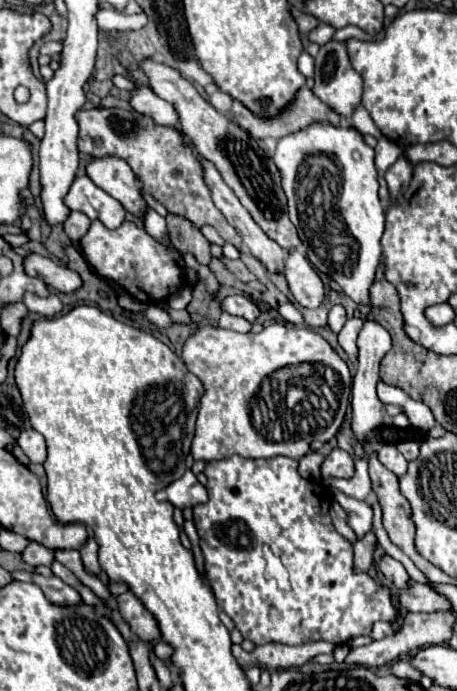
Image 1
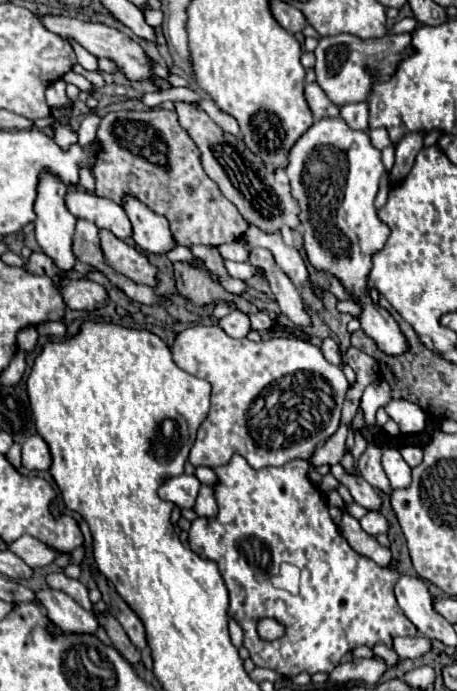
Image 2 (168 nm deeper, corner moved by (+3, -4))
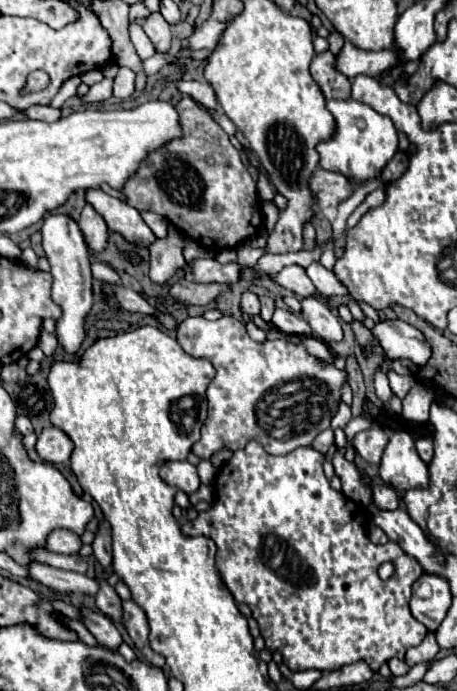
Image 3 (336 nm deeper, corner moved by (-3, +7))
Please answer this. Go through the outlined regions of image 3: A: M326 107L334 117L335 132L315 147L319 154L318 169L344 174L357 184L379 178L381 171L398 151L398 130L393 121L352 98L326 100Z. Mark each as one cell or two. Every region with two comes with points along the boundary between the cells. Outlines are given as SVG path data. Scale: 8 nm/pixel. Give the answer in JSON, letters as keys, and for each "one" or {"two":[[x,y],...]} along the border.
{"A":"one"}

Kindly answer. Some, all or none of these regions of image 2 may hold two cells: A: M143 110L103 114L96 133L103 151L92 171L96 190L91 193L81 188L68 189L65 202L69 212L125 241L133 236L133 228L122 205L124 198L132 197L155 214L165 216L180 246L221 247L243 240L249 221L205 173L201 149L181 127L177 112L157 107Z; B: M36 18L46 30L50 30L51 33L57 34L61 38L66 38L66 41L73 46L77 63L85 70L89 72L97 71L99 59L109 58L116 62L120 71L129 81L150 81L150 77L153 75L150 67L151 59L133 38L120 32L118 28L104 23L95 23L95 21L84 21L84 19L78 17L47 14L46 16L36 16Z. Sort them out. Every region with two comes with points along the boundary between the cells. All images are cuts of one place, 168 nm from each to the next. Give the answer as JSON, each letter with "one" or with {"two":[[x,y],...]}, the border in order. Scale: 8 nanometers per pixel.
{"A":{"two":[[93,193],[107,198],[121,205]]},"B":{"two":[[66,39],[70,37],[98,59]]}}

